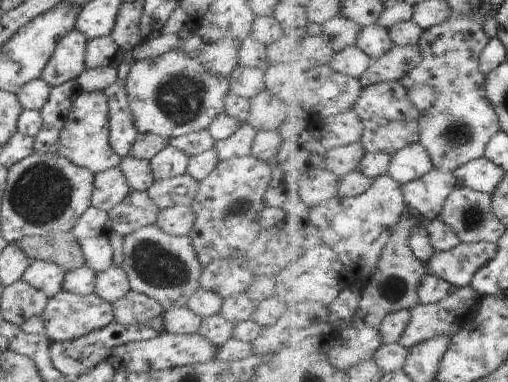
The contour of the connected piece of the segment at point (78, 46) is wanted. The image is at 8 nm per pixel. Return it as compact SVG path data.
M72 30L58 41L46 62L41 78L51 88L74 81L85 68L87 37Z

